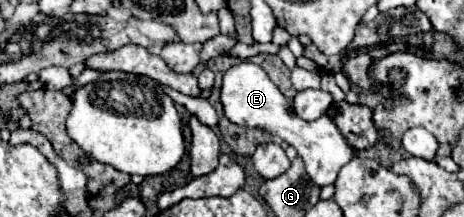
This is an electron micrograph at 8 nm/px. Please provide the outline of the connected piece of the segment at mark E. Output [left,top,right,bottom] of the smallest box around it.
[221,62,353,188]

